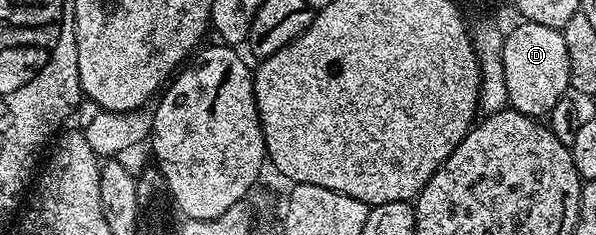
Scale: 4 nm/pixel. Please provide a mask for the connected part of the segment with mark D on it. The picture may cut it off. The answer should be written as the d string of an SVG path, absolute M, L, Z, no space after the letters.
M532 21L519 23L512 33L506 34L503 42L503 74L510 108L526 117L546 118L551 108L568 96L571 84L569 51L565 51L562 32Z

